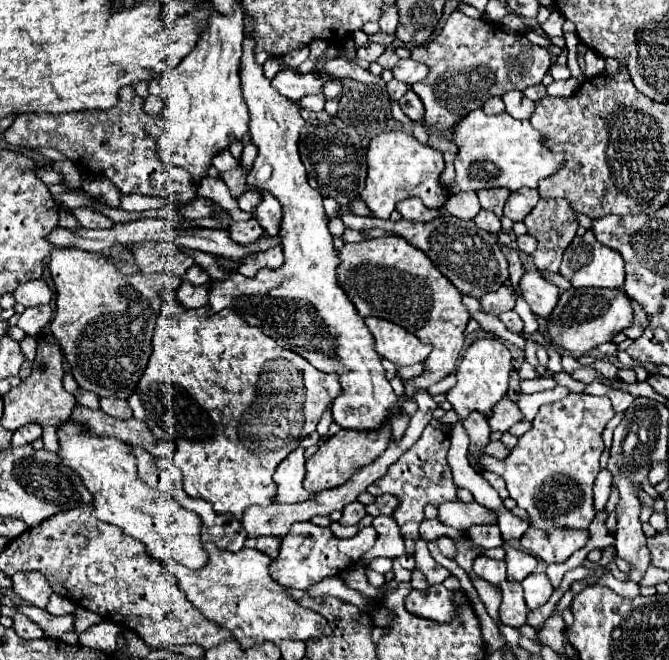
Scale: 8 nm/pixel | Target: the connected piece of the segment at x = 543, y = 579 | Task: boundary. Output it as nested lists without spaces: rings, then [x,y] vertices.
[[[530,574],[520,584],[524,588],[524,600],[528,610],[536,610],[546,604],[554,592],[554,586],[550,584],[550,578],[546,574]]]

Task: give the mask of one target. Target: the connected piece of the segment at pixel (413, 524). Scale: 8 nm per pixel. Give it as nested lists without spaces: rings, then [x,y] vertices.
[[[428,424],[424,428],[420,440],[410,450],[406,450],[398,458],[398,462],[394,462],[378,482],[374,482],[374,486],[366,488],[370,494],[388,492],[388,494],[394,494],[394,496],[402,498],[402,504],[394,512],[392,518],[398,522],[404,540],[412,540],[414,542],[414,540],[420,538],[418,526],[424,520],[424,506],[428,502],[438,506],[442,502],[458,500],[456,484],[452,482],[452,474],[450,474],[450,468],[448,468],[448,462],[446,462],[448,448],[450,448],[450,438],[444,432],[440,432],[440,430],[436,430],[434,426]]]

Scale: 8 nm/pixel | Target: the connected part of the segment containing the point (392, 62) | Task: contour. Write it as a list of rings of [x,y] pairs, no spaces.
[[[386,48],[386,52],[384,52],[376,62],[378,62],[382,68],[394,68],[394,66],[398,64],[398,60],[400,60],[400,58],[396,56],[396,52],[394,52],[392,48]]]

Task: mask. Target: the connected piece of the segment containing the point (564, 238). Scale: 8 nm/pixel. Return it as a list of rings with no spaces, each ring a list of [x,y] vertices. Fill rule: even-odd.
[[[540,198],[534,210],[524,218],[524,224],[528,228],[528,234],[538,240],[536,250],[532,252],[532,260],[538,270],[558,270],[562,262],[562,254],[568,248],[568,244],[574,240],[576,230],[578,230],[578,214],[572,210],[570,202],[564,198],[558,200],[546,200]]]

